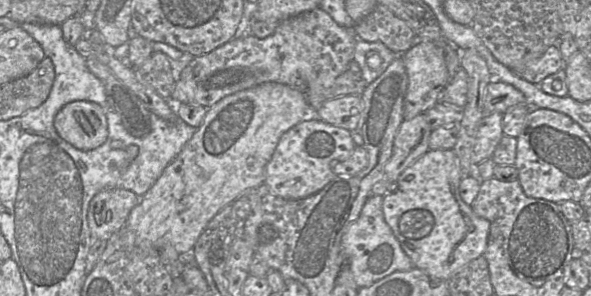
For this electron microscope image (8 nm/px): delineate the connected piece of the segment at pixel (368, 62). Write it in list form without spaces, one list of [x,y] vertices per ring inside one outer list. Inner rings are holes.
[[[360,39],[355,45],[354,61],[361,68],[363,78],[367,83],[371,83],[379,77],[391,63],[385,61],[378,50],[390,49],[381,42],[367,42]]]

